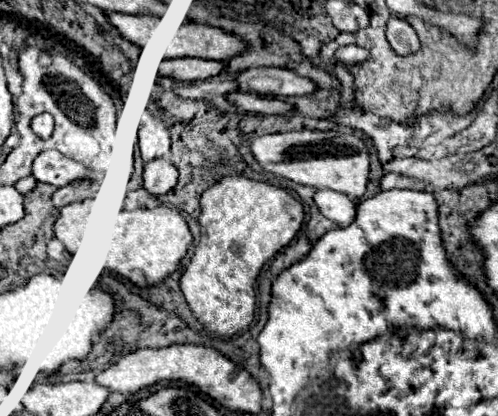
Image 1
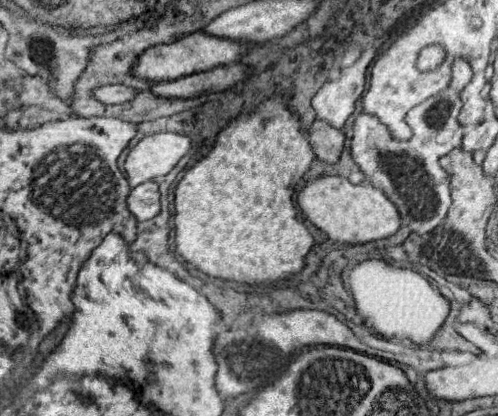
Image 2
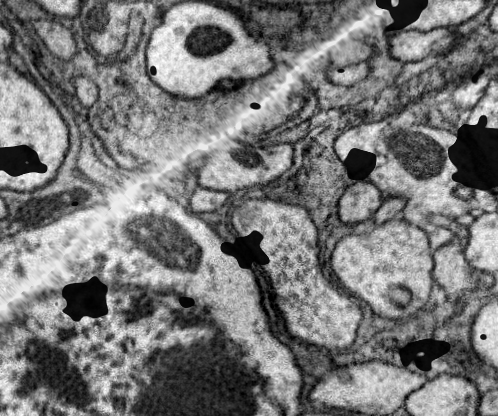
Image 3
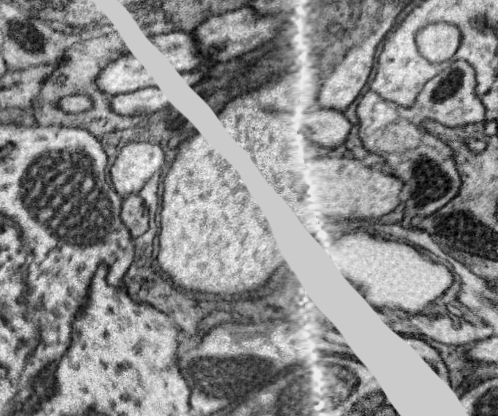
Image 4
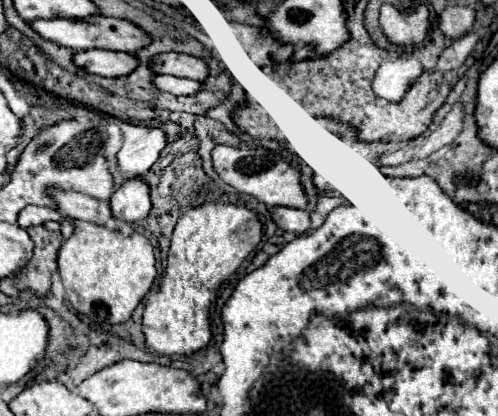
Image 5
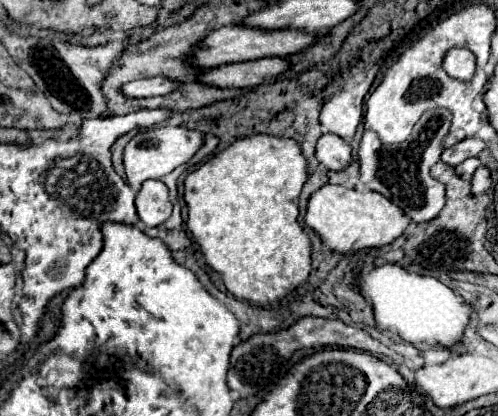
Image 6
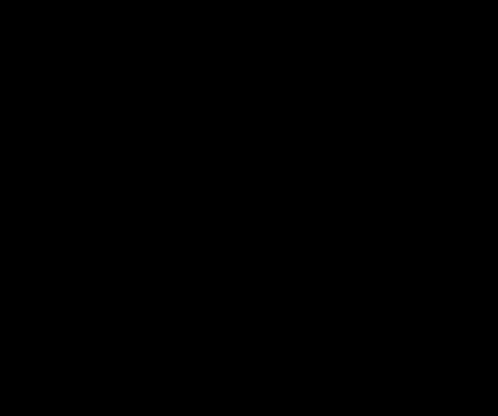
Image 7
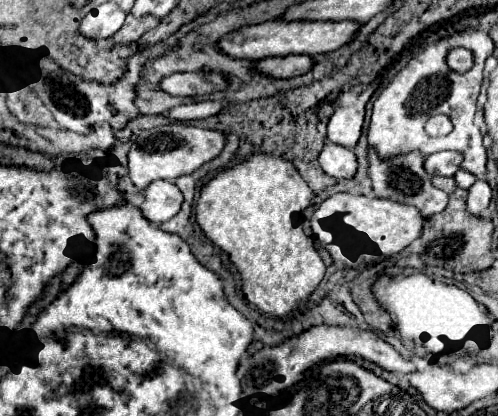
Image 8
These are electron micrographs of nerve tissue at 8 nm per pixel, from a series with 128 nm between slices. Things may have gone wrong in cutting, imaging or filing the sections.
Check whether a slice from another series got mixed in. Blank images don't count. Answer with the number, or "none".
none

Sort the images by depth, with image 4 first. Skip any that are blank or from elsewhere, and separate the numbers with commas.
4, 2, 6, 8, 1, 5, 3

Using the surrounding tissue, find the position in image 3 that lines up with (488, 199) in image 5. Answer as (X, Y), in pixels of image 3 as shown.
(13, 221)

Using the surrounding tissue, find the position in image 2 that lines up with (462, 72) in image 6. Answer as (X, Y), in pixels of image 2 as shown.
(464, 69)

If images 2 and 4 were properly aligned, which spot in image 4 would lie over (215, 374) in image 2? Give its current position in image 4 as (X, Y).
(196, 394)

